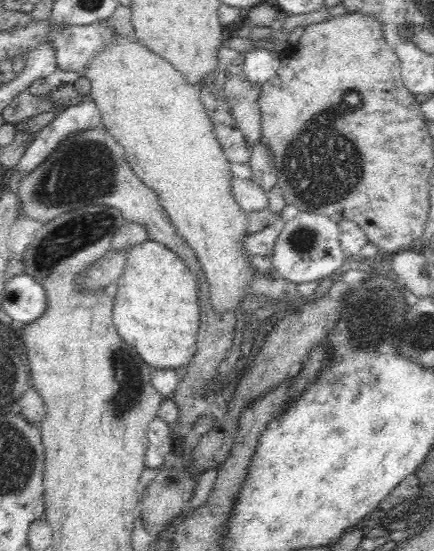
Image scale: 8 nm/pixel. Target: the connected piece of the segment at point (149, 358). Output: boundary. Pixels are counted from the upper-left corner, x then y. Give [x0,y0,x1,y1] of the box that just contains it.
[114,240,199,368]

